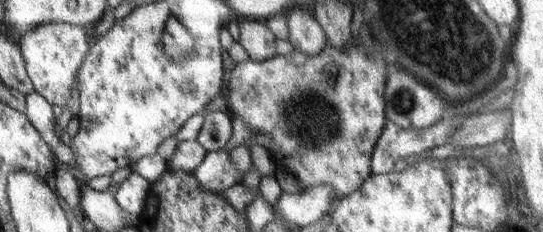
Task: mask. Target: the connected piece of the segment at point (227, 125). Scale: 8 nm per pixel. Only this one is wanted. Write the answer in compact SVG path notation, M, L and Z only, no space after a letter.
M221 111L205 115L205 123L196 141L206 153L221 151L232 137L232 119Z

